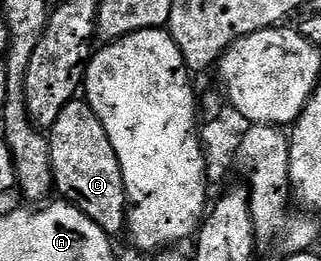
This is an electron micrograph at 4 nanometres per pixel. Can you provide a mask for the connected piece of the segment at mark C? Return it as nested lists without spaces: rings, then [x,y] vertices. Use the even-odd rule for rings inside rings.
[[[73,100],[62,108],[58,120],[50,127],[48,147],[55,193],[94,220],[109,236],[123,235],[128,220],[128,193],[122,180],[122,168],[114,144],[110,144],[110,136],[106,136],[106,128],[102,128],[87,101]]]

